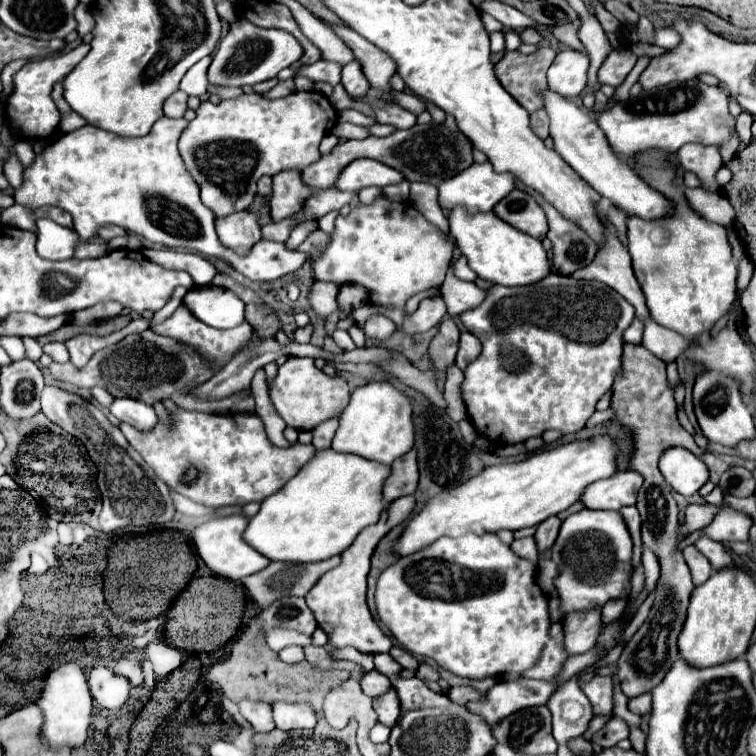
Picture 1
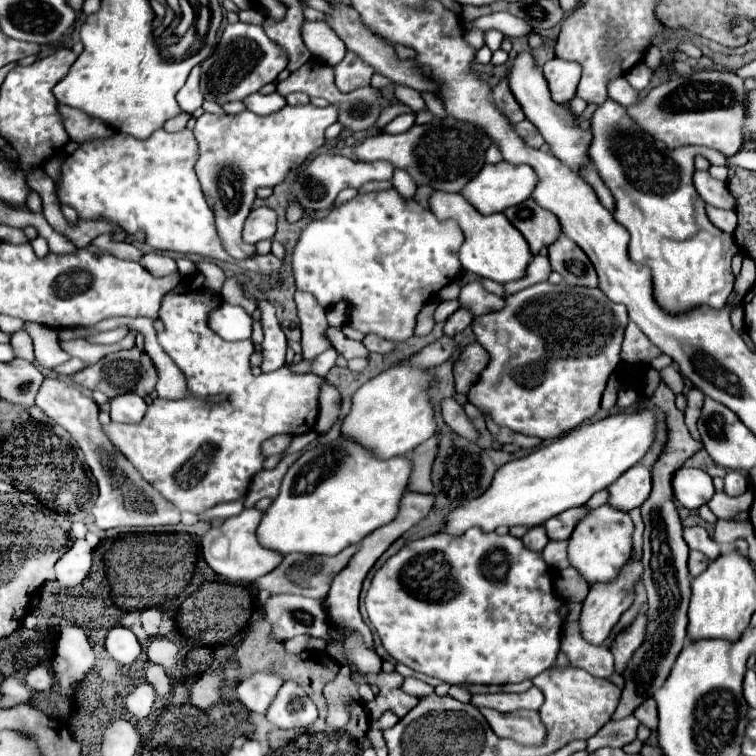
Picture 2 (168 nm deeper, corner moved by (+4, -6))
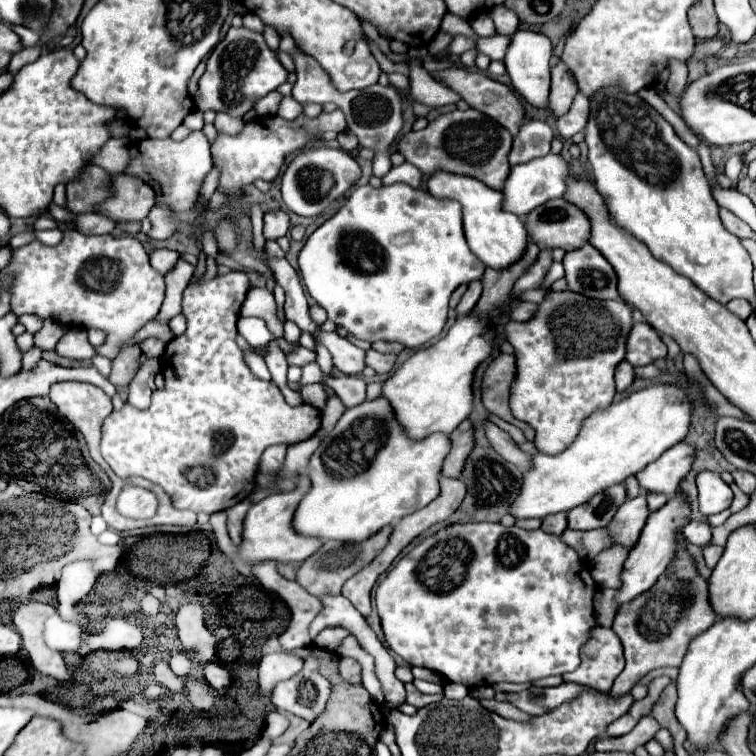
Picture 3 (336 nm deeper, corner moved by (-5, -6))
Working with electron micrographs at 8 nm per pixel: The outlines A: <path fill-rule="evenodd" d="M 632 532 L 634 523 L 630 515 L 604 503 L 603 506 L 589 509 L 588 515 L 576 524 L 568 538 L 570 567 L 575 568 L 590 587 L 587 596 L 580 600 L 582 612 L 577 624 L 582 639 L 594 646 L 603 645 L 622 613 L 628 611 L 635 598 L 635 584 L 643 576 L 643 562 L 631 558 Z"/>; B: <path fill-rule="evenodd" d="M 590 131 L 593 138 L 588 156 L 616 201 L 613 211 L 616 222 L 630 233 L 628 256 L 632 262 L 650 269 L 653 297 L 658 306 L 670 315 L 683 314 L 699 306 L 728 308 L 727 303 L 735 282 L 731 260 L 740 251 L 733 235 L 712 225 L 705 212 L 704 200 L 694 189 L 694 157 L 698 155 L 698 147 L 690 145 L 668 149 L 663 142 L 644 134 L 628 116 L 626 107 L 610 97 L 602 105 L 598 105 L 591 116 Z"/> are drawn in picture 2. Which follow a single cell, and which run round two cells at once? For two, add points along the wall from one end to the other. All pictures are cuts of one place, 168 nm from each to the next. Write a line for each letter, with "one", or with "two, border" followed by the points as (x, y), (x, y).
A: two, border (631, 558), (614, 579), (596, 583), (590, 587)
B: one

